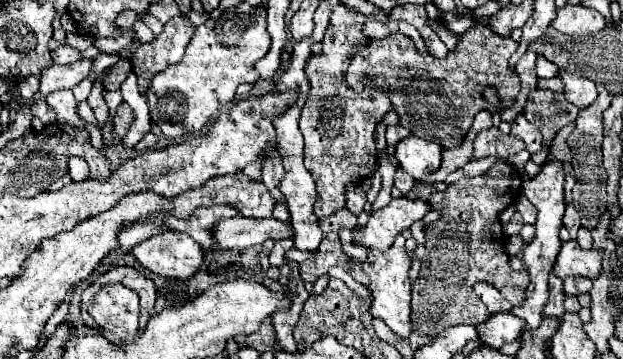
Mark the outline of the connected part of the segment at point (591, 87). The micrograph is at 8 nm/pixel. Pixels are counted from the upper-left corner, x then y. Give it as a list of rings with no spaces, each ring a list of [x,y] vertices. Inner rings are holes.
[[[558,74],[558,76],[562,78],[562,82],[566,86],[564,96],[580,110],[588,108],[590,102],[594,102],[598,98],[598,90],[592,80],[582,78],[582,76],[574,76],[574,74]]]

